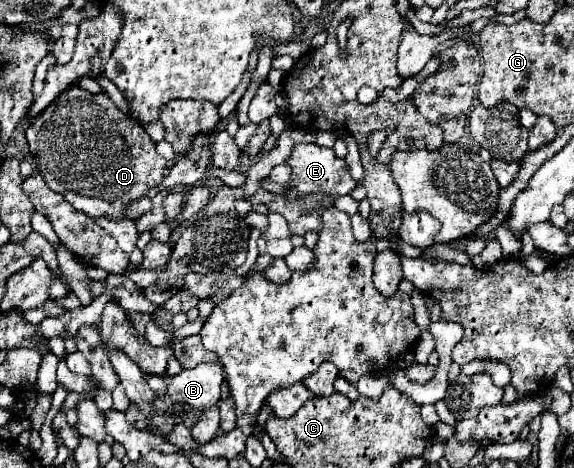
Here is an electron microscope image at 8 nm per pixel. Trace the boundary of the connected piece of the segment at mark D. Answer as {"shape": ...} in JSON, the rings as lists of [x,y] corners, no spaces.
{"shape":[[[70,86],[30,122],[30,126],[26,128],[26,140],[34,156],[36,172],[42,174],[42,178],[54,192],[64,194],[64,198],[74,204],[74,208],[82,210],[90,218],[122,218],[122,210],[130,200],[146,196],[148,190],[152,186],[158,186],[164,178],[166,158],[156,152],[156,142],[138,122],[134,122],[134,118],[118,110],[118,106],[106,92],[92,94],[78,86]]]}

